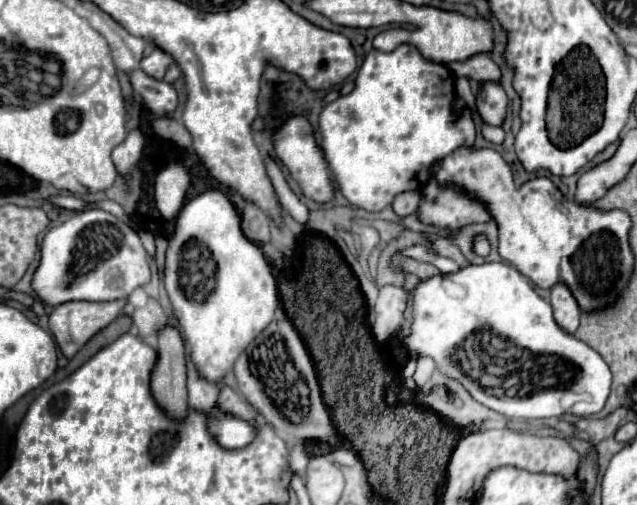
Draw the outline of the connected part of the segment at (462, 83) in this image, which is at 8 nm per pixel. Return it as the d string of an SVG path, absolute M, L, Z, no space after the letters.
M456 77L454 81L456 95L463 98L470 110L476 110L476 97L472 92L469 80L465 77Z

